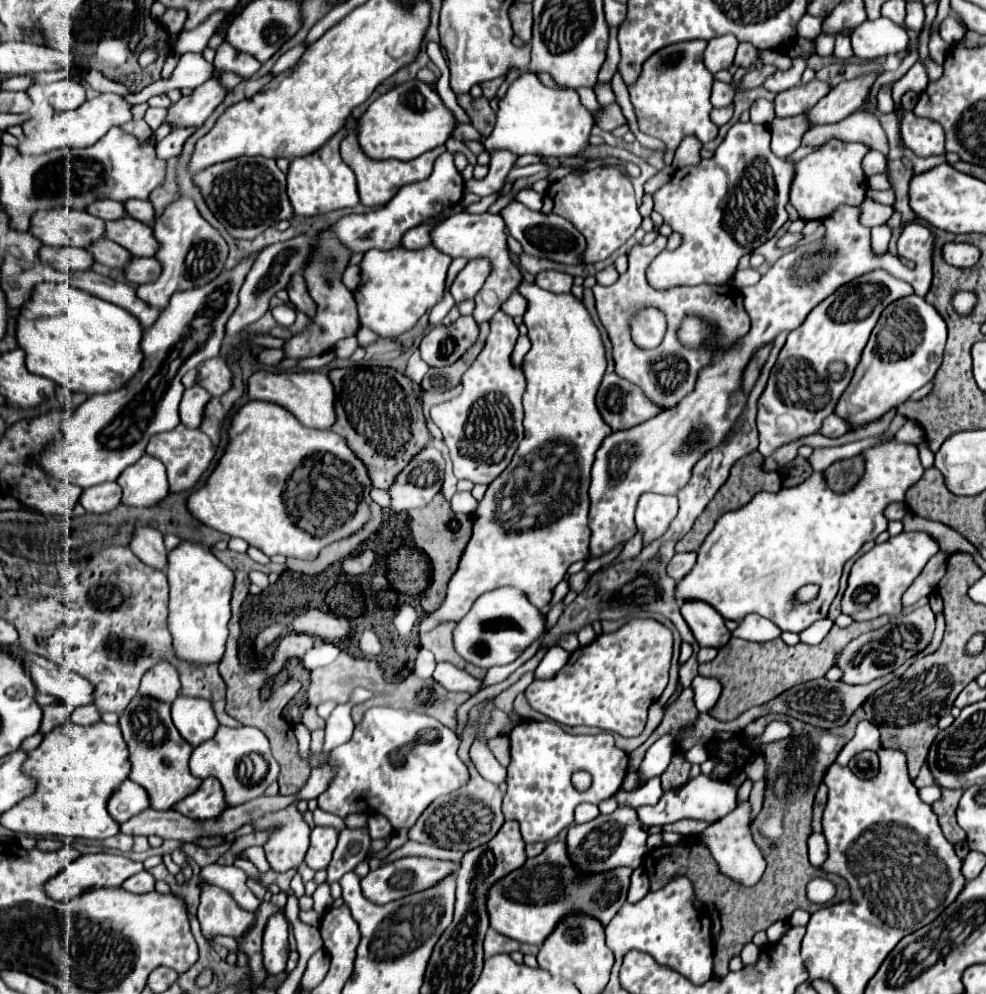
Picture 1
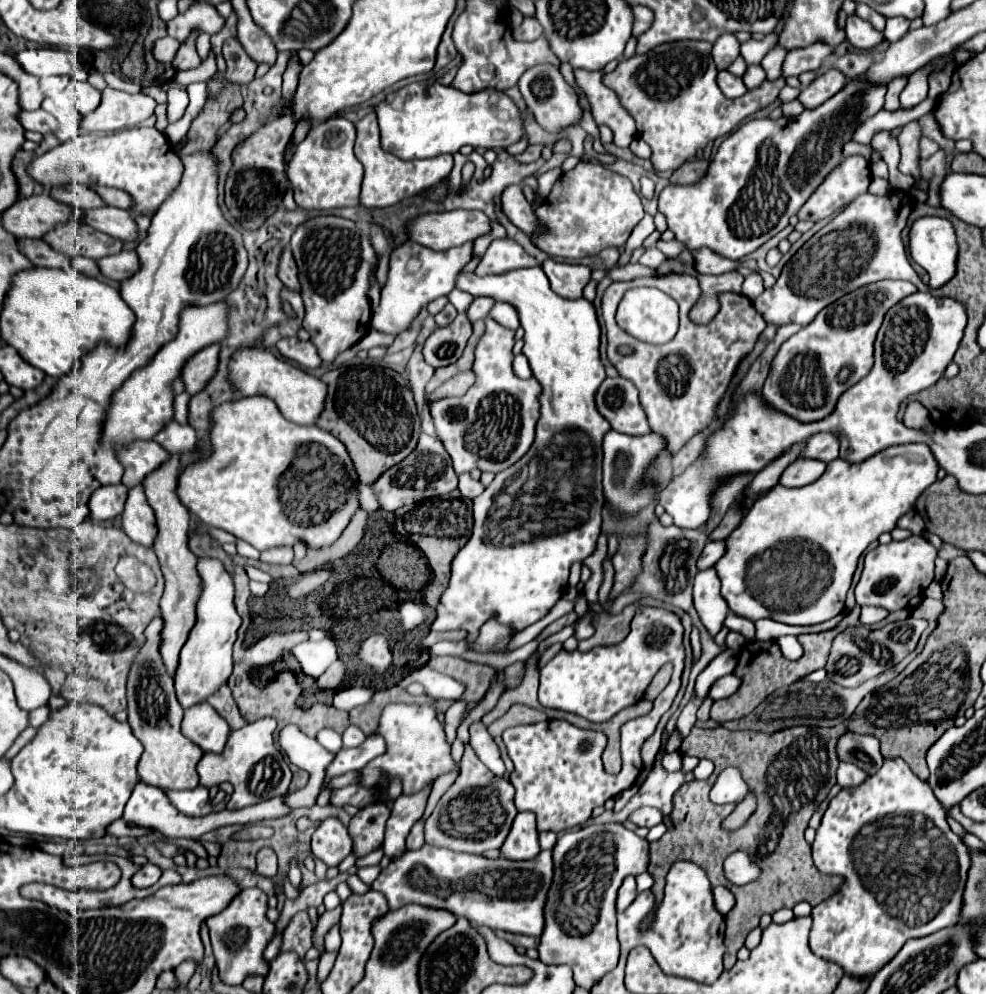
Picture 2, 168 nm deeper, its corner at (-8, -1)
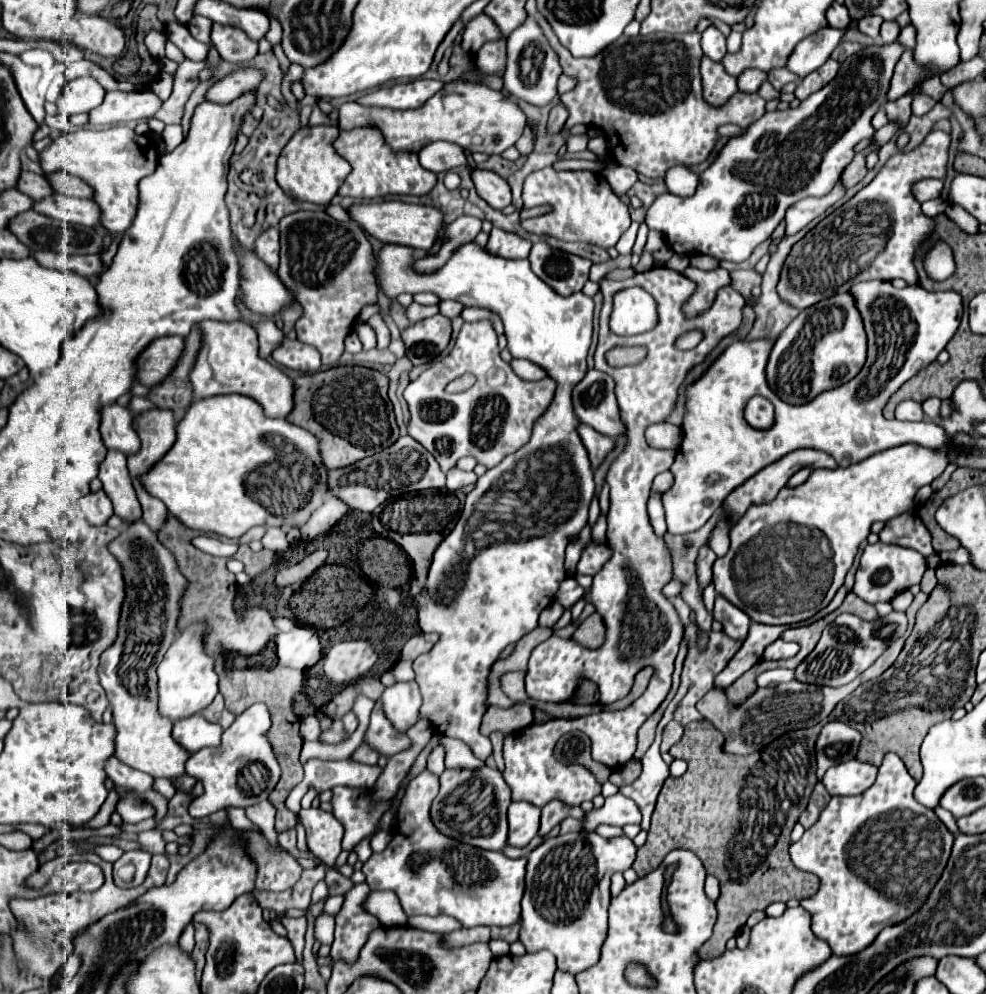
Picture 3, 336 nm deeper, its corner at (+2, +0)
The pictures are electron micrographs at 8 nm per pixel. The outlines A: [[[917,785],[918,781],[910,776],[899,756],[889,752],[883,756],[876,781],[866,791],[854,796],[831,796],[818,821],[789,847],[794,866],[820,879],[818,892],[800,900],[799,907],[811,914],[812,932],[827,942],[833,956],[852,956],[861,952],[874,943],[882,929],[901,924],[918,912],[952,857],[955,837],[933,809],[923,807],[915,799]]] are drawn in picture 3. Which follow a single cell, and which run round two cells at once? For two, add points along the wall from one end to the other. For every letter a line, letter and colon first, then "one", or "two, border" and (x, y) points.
A: one

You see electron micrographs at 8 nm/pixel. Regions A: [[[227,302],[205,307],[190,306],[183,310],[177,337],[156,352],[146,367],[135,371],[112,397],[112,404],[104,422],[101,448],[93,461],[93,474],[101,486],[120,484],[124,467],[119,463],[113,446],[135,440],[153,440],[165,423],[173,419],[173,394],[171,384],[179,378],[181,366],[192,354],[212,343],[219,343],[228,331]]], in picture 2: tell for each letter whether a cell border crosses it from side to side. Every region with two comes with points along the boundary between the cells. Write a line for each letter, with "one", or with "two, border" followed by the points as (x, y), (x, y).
A: one

